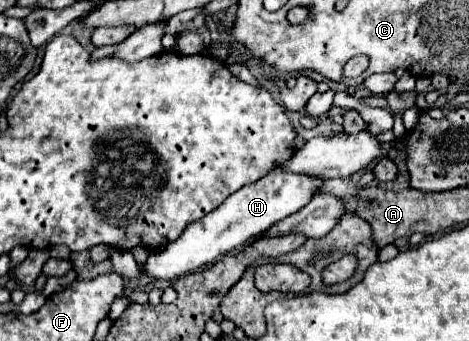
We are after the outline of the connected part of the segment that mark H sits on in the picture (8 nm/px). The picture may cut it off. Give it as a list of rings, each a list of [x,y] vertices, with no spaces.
[[[281,169],[269,171],[265,177],[261,177],[255,183],[249,183],[235,191],[229,199],[223,201],[219,209],[209,213],[209,217],[195,221],[187,227],[187,231],[181,235],[181,239],[165,245],[165,249],[151,251],[145,271],[139,271],[133,255],[129,251],[113,251],[111,263],[117,273],[121,273],[125,279],[133,279],[137,275],[147,275],[155,279],[177,279],[181,275],[193,273],[203,265],[209,265],[217,261],[219,257],[227,255],[235,247],[245,245],[249,239],[257,239],[263,235],[269,227],[279,223],[281,219],[289,217],[291,213],[297,213],[303,209],[311,197],[321,189],[323,181],[319,177],[307,177],[297,173],[285,173]]]

